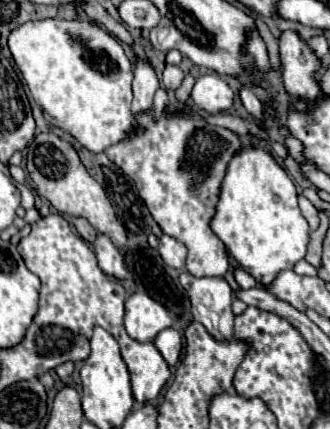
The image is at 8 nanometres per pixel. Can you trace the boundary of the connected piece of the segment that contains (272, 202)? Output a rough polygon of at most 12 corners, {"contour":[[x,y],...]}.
{"contour":[[260,147],[228,165],[212,231],[258,287],[304,259],[290,177]]}

